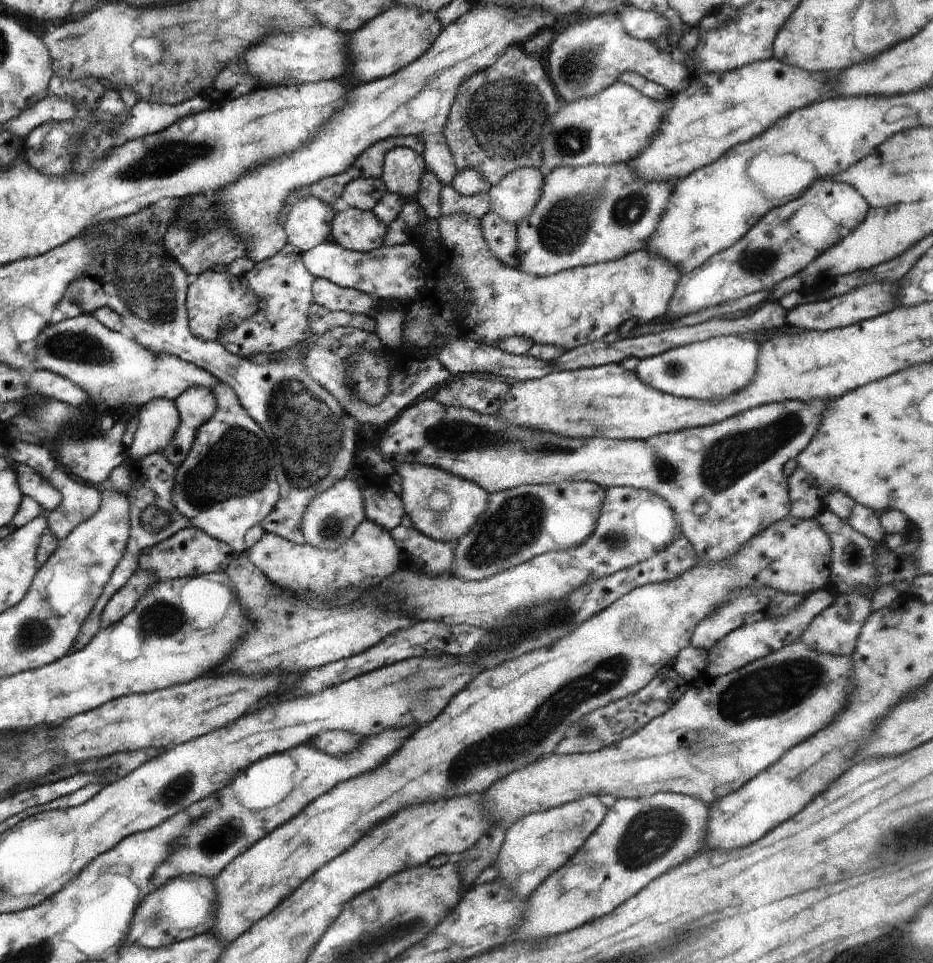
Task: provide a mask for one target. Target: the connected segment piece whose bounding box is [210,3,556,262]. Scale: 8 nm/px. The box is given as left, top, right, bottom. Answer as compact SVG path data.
M486 3L485 5L473 5L456 22L443 27L442 32L434 40L432 46L422 53L421 57L414 60L407 67L387 77L382 77L370 82L353 84L347 95L347 105L342 111L333 115L327 124L321 128L319 135L310 141L305 147L299 148L290 155L282 155L244 176L241 176L234 184L225 186L214 194L210 194L224 212L224 218L228 220L228 226L244 237L249 244L247 254L254 262L268 260L274 256L287 243L287 234L280 222L283 220L290 200L305 190L315 187L315 182L344 172L371 144L392 137L406 135L419 136L427 146L423 152L426 170L433 172L443 184L452 185L453 178L459 170L456 168L453 154L448 148L443 128L448 120L451 107L464 80L469 79L477 72L492 66L511 46L522 46L531 36L544 29L554 29L556 17L542 7L531 9L516 3Z

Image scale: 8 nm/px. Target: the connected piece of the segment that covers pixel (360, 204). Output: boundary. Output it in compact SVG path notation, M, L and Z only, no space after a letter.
M359 177L351 180L344 187L342 198L351 207L356 207L363 211L371 211L386 192L388 190L381 178L372 180Z

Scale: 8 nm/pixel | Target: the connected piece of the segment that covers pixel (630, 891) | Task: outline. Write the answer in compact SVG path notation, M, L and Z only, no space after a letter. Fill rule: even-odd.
M656 793L611 802L605 819L577 854L534 889L528 898L523 925L507 942L542 940L608 916L655 878L702 852L707 844L709 818L709 805L680 793ZM578 864L602 868L604 882L600 882L597 895L589 895L580 889L561 889L559 882L564 871Z

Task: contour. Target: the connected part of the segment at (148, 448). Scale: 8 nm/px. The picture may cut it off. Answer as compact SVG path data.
M152 399L137 412L139 423L128 447L130 460L138 462L151 452L162 451L178 428L180 417L175 402Z

